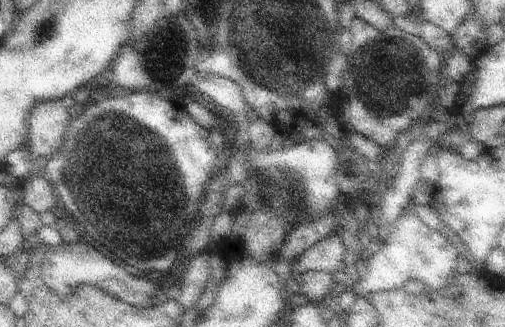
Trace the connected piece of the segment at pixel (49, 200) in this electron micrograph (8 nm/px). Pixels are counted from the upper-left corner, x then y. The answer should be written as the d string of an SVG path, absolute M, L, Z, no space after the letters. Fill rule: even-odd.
M39 170L35 174L31 174L31 178L27 178L21 186L23 186L21 202L27 204L31 210L35 210L39 216L55 210L55 206L59 204L59 196L57 196L53 184Z

